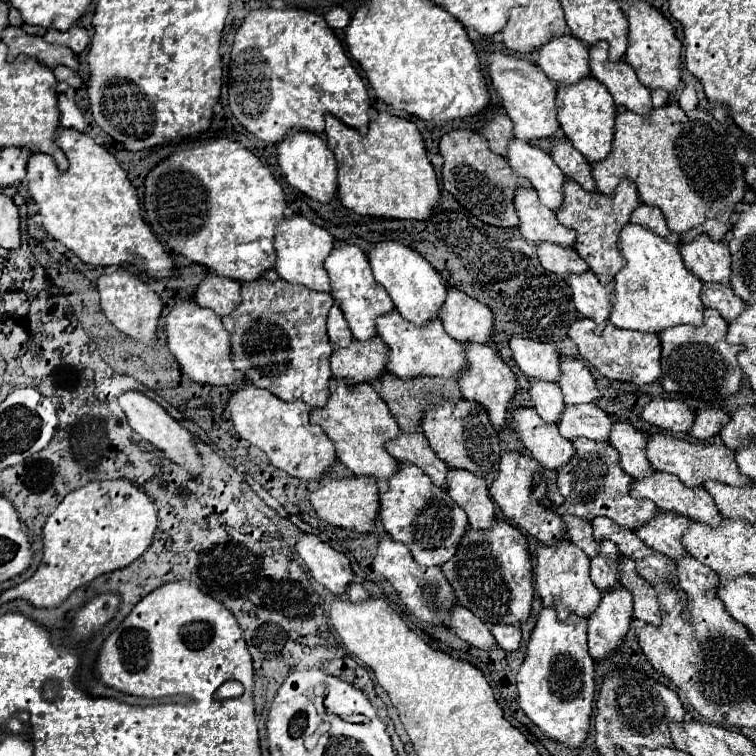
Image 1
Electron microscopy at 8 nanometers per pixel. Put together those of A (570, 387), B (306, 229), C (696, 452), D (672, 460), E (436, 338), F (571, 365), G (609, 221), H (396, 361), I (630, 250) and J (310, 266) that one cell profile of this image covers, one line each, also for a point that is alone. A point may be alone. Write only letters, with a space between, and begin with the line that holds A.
A F
B J
C D
E H
G
I

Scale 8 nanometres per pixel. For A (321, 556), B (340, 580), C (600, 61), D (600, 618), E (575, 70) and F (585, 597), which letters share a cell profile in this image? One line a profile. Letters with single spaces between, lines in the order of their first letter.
A B
C
D
E
F

